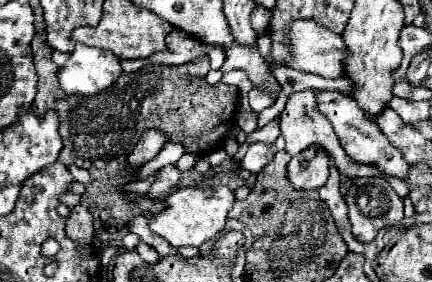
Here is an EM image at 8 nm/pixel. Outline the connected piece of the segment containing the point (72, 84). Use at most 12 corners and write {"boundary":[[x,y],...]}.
{"boundary":[[77,44],[59,68],[67,94],[97,94],[121,76],[113,52]]}

